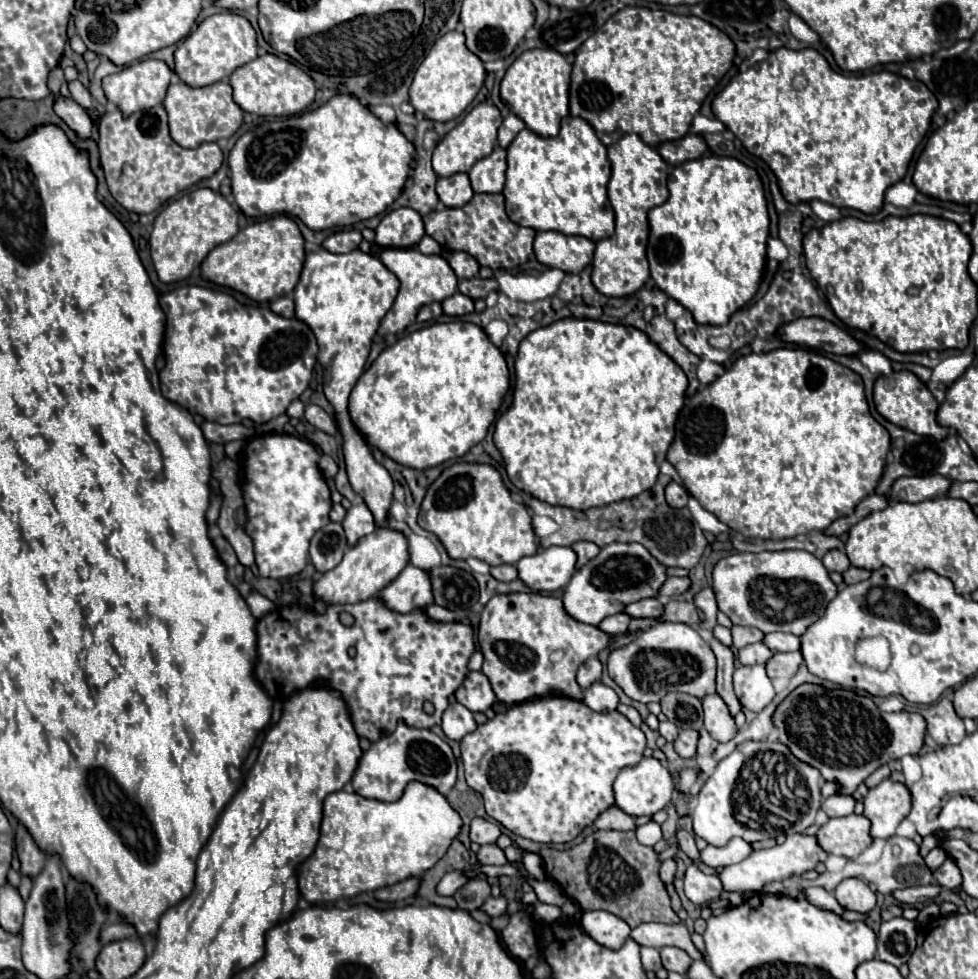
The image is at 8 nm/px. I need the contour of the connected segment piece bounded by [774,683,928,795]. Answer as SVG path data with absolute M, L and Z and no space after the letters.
M800 685L796 687L776 709L774 713L774 725L780 731L780 739L784 745L790 747L790 751L804 763L810 763L816 767L824 779L840 781L842 793L852 795L854 789L880 765L886 765L888 761L902 759L904 755L918 755L924 747L924 739L928 733L928 725L924 717L918 713L882 713L876 709L876 705L864 697L856 695L848 689L824 689L818 685Z

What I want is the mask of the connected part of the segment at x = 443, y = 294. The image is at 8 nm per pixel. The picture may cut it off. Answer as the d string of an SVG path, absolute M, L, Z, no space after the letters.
M384 249L380 259L400 279L398 297L396 297L392 309L382 319L380 329L378 329L378 333L382 337L402 333L416 319L416 313L422 305L428 305L434 301L444 301L446 297L450 297L458 291L458 277L442 255L424 255L418 249Z

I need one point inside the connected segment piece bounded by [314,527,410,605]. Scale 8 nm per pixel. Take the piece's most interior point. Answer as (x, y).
(376, 560)

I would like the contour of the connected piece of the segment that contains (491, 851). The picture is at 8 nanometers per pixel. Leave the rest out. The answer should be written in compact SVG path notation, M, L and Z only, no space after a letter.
M482 845L476 857L486 865L506 865L506 855L498 845Z

